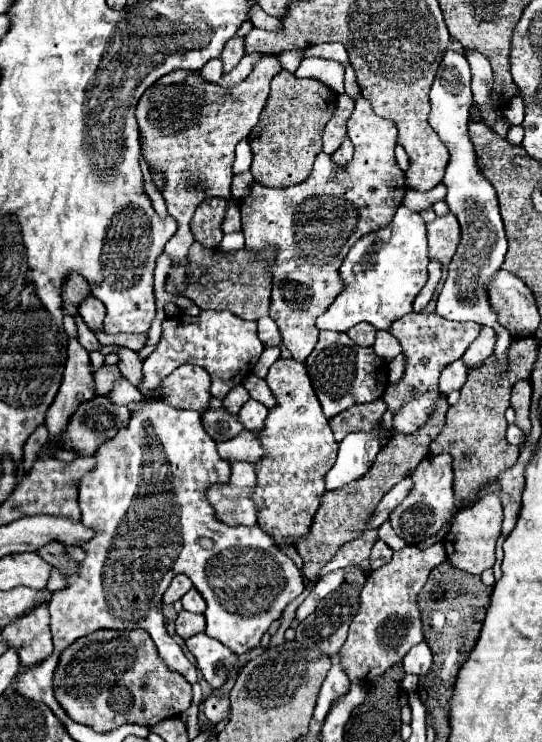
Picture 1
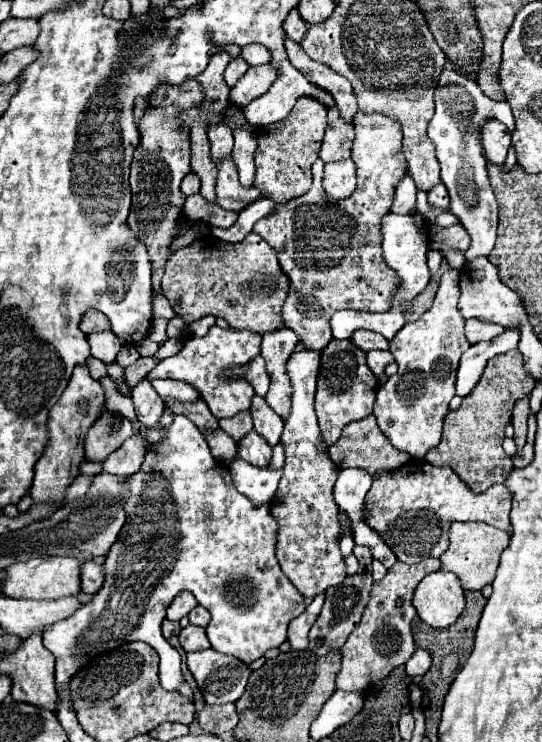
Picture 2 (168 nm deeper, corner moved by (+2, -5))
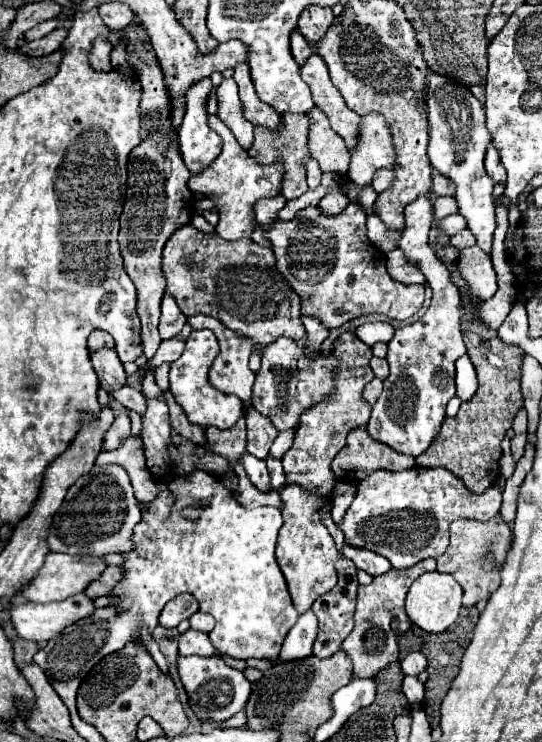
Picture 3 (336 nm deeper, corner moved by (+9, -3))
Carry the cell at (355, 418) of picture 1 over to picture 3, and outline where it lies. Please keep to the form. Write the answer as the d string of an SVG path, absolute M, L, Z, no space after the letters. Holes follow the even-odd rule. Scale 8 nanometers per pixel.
M356 428L348 434L346 446L332 460L332 472L336 480L342 482L360 482L376 470L408 470L416 462L412 456L404 456L386 444L372 440L366 428Z

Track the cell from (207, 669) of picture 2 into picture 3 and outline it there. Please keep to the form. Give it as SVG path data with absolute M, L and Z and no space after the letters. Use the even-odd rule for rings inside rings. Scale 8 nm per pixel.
M218 654L208 656L208 658L178 656L176 666L178 666L182 686L188 694L188 704L200 722L206 722L206 720L224 722L224 720L232 718L236 712L240 712L244 708L244 704L248 702L250 682L244 678L242 672L226 666Z

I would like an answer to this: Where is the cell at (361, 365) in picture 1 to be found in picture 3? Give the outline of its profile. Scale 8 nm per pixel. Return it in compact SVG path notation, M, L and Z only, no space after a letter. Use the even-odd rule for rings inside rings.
M342 332L340 338L334 344L332 352L340 366L336 374L336 392L328 396L322 404L316 408L310 408L302 414L300 426L296 428L294 446L282 456L282 466L286 474L286 484L296 484L306 488L308 492L320 492L322 496L330 496L336 478L332 476L330 464L334 456L344 448L346 436L352 428L366 428L370 418L370 404L362 398L362 388L374 378L374 372L370 368L372 348L364 344L356 334Z

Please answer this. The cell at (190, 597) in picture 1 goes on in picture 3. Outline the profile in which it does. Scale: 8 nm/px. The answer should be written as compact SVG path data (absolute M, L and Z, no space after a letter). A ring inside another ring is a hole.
M204 612L192 614L192 620L190 620L190 626L192 626L194 630L200 630L200 632L210 632L210 630L214 628L214 624L216 624L216 620L214 620L212 616L204 614Z

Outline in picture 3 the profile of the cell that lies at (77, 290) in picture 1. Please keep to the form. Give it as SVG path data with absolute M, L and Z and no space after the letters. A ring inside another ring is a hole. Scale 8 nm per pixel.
M92 332L92 336L88 338L88 346L92 352L100 348L114 348L114 340L108 332Z

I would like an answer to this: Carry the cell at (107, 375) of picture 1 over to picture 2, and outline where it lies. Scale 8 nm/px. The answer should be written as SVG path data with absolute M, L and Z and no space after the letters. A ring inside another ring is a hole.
M139 358L135 364L127 366L127 368L123 370L123 382L125 382L125 386L127 386L127 388L135 386L139 380L143 380L143 378L149 374L149 370L151 370L155 364L157 364L155 358Z

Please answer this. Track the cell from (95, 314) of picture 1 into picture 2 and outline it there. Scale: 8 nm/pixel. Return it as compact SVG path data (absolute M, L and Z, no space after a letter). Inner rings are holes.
M99 332L99 334L87 334L87 342L91 346L91 354L95 358L99 358L101 362L109 364L109 362L115 362L115 356L121 348L121 342L119 338L113 334L113 332Z

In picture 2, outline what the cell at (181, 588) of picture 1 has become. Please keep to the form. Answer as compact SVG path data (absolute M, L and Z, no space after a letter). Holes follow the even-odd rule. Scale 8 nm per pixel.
M179 592L177 596L175 596L175 600L171 602L171 606L167 608L167 618L169 620L181 620L183 616L187 616L193 608L197 606L197 600L195 600L195 596L191 594L191 592Z

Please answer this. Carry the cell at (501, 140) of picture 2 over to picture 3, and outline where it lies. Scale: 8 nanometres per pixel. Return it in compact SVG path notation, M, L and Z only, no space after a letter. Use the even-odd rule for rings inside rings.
M490 146L486 152L486 172L494 180L494 184L506 184L506 172L498 160L498 150L494 146Z

